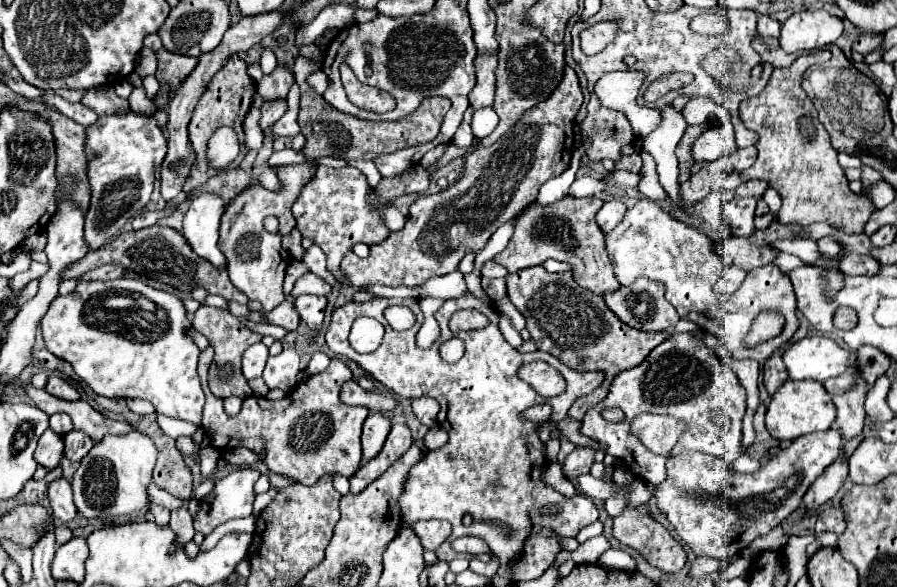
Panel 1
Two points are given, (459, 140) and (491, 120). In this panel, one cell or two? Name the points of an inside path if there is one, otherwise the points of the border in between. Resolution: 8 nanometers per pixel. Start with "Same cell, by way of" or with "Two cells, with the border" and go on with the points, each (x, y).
Two cells, with the border (475, 110), (475, 112), (473, 113), (473, 120), (471, 121), (471, 129), (473, 130), (473, 135), (475, 135), (475, 138)

